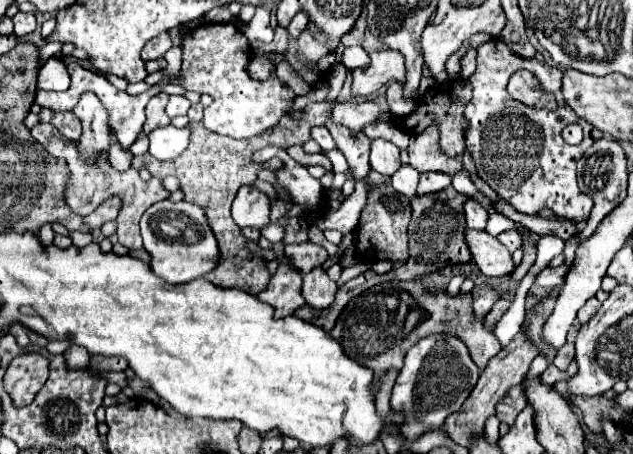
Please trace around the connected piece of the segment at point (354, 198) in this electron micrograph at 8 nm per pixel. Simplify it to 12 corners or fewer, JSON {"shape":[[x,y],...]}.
{"shape":[[356,181],[354,193],[340,209],[319,219],[324,231],[336,229],[342,237],[358,225],[366,205],[364,181]]}

